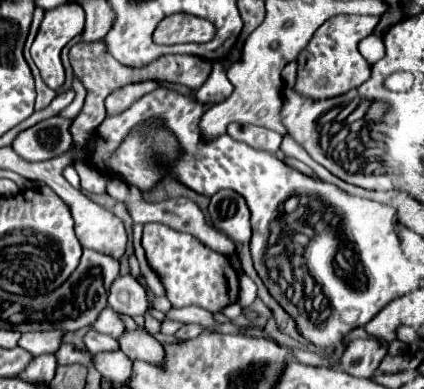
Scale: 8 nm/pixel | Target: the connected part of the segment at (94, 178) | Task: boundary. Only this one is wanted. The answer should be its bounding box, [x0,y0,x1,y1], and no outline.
[74,161,108,193]

